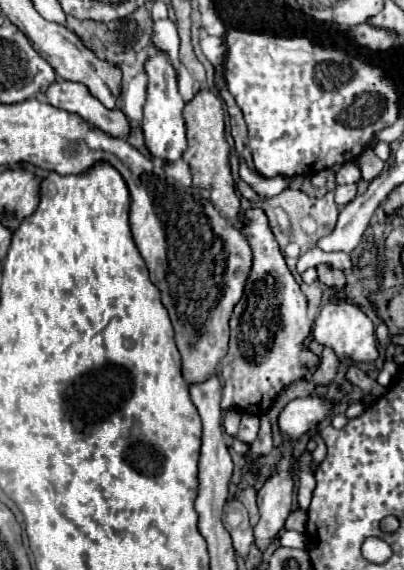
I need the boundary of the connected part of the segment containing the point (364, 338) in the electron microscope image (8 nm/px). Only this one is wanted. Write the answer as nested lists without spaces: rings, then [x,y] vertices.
[[[331,300],[327,304],[321,306],[315,322],[313,322],[313,330],[311,336],[315,342],[319,342],[323,348],[331,348],[339,362],[351,360],[351,362],[375,362],[379,358],[379,344],[377,344],[377,336],[375,336],[375,326],[371,322],[371,318],[353,302],[345,300],[345,302],[337,302]]]

